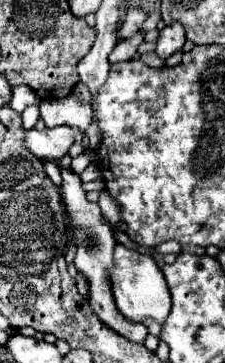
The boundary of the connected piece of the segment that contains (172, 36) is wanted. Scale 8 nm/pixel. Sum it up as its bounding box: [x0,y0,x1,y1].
[155,23,185,59]

